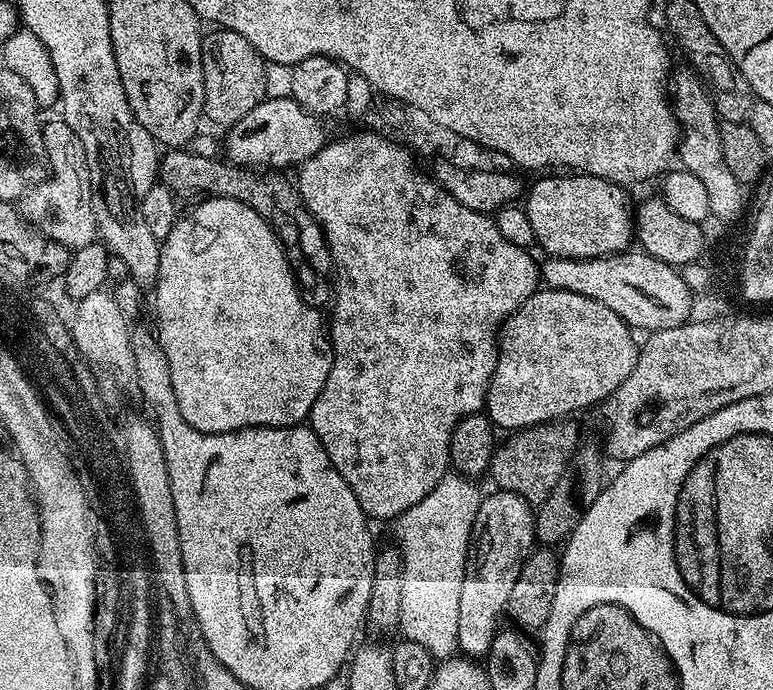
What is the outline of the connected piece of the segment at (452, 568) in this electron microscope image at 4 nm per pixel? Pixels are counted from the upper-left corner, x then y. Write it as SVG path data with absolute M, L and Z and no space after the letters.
M444 475L422 502L410 506L394 524L395 543L404 560L399 631L403 639L426 646L437 661L455 657L458 652L458 597L462 595L472 527L482 499L482 492L472 484L466 476Z

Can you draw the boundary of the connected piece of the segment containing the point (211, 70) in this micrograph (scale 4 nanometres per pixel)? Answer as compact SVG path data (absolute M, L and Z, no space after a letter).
M217 27L200 41L202 46L202 74L204 75L204 111L216 124L237 124L254 106L266 99L266 61L264 57L238 34L229 28Z

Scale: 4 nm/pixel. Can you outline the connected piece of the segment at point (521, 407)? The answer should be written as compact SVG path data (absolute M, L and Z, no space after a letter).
M541 287L500 330L486 415L497 429L523 430L607 401L634 370L638 340L614 310L570 290Z

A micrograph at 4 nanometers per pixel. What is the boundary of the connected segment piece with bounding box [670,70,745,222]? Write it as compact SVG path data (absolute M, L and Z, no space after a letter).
M691 70L680 72L670 84L670 96L674 101L676 123L680 126L680 142L678 145L678 160L684 169L699 178L706 194L710 194L710 210L712 215L733 222L744 212L745 189L730 174L730 166L726 166L726 158L722 158L720 145L720 117L712 101L712 95L704 87L700 77Z

